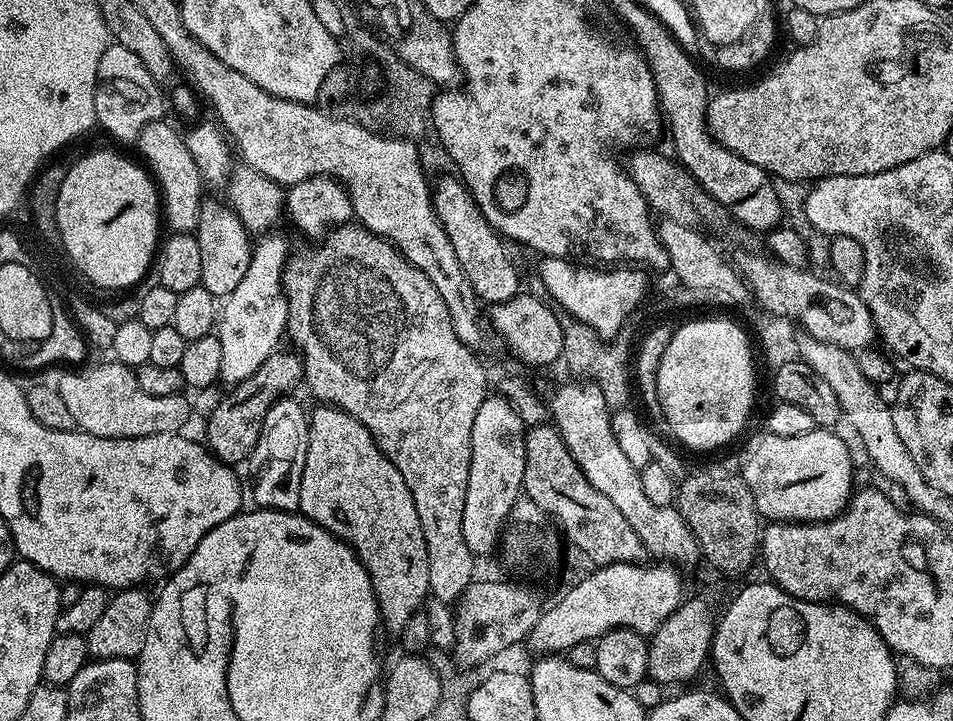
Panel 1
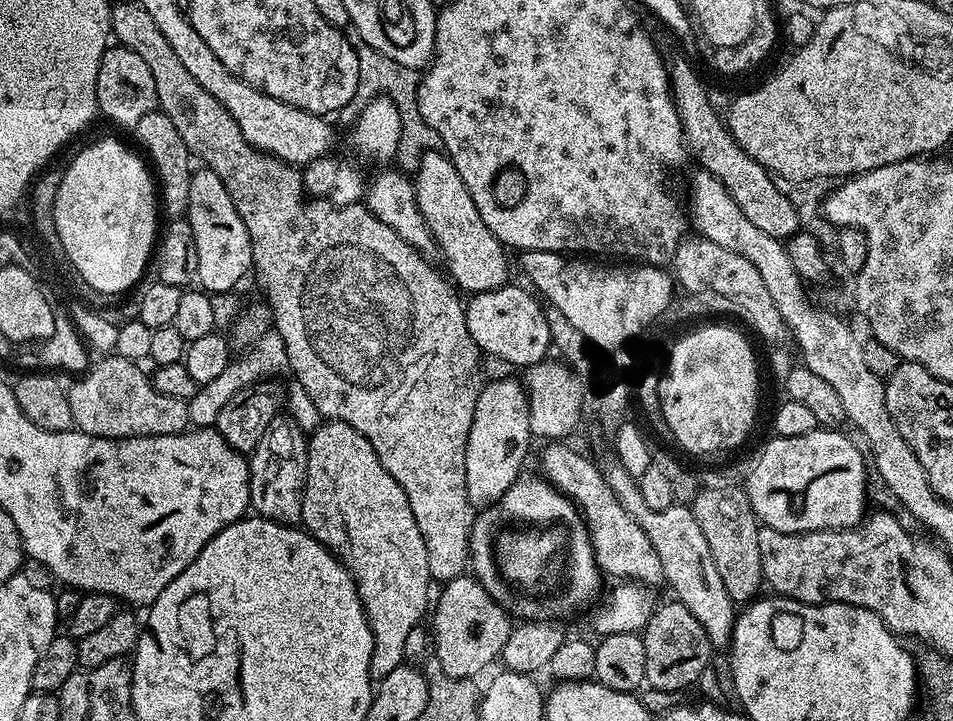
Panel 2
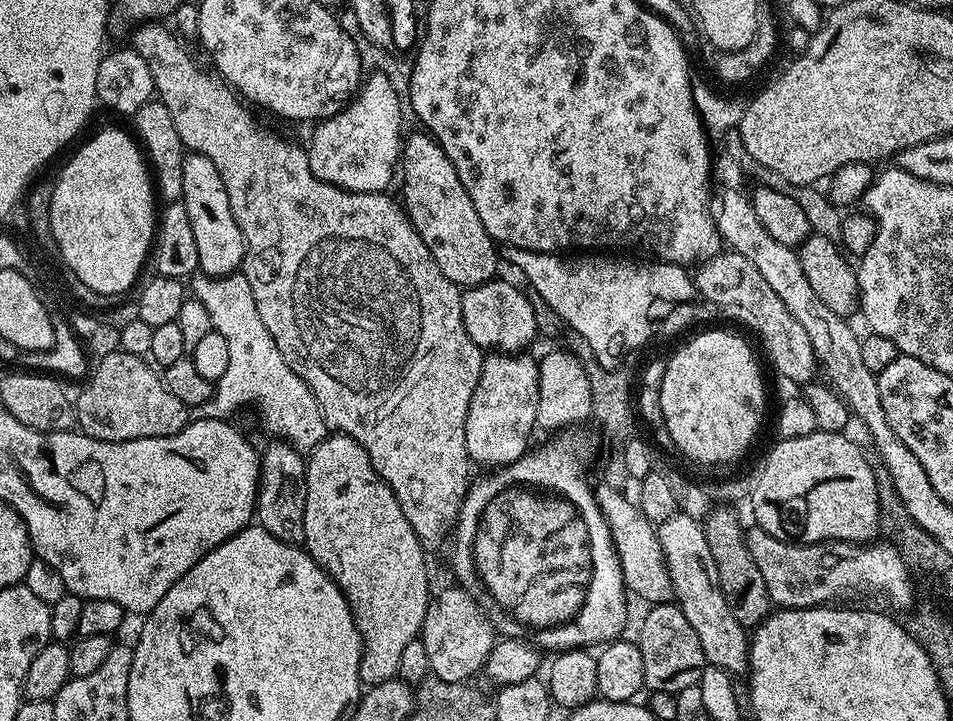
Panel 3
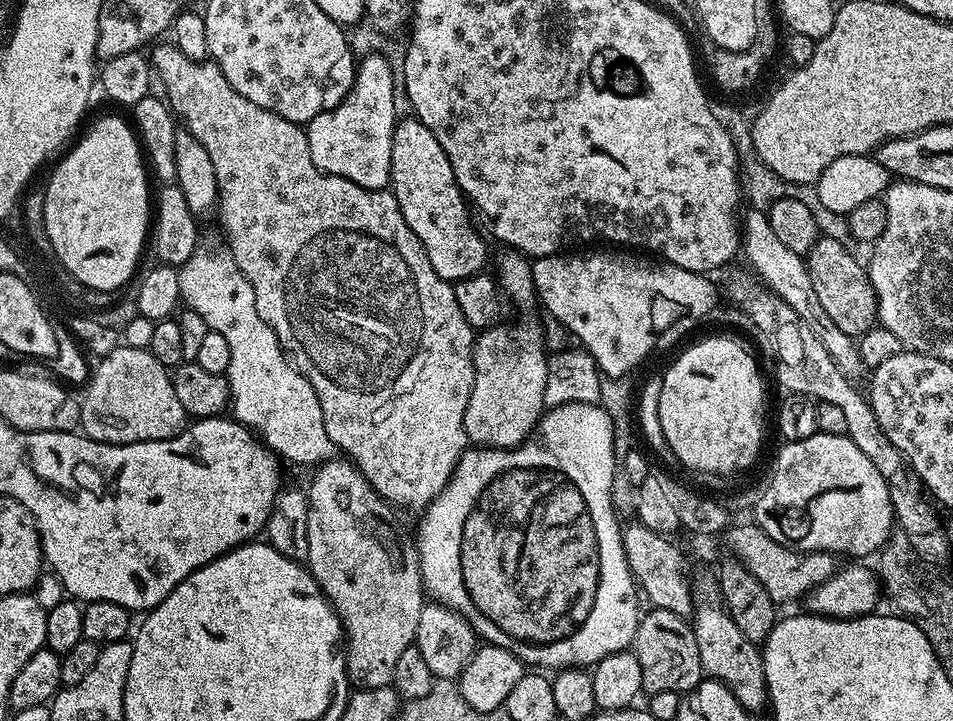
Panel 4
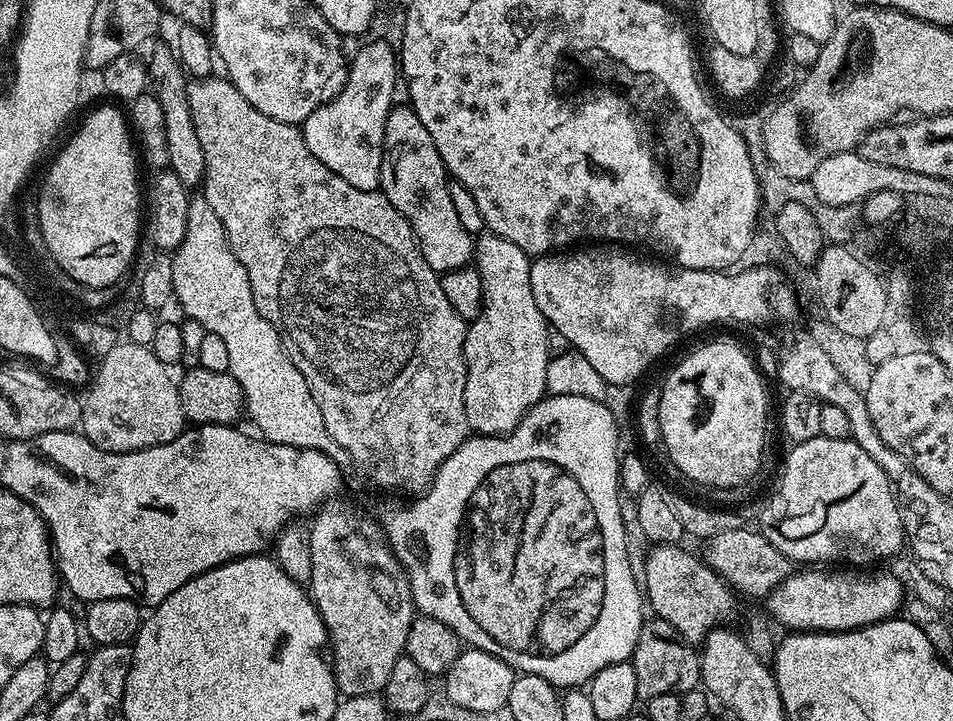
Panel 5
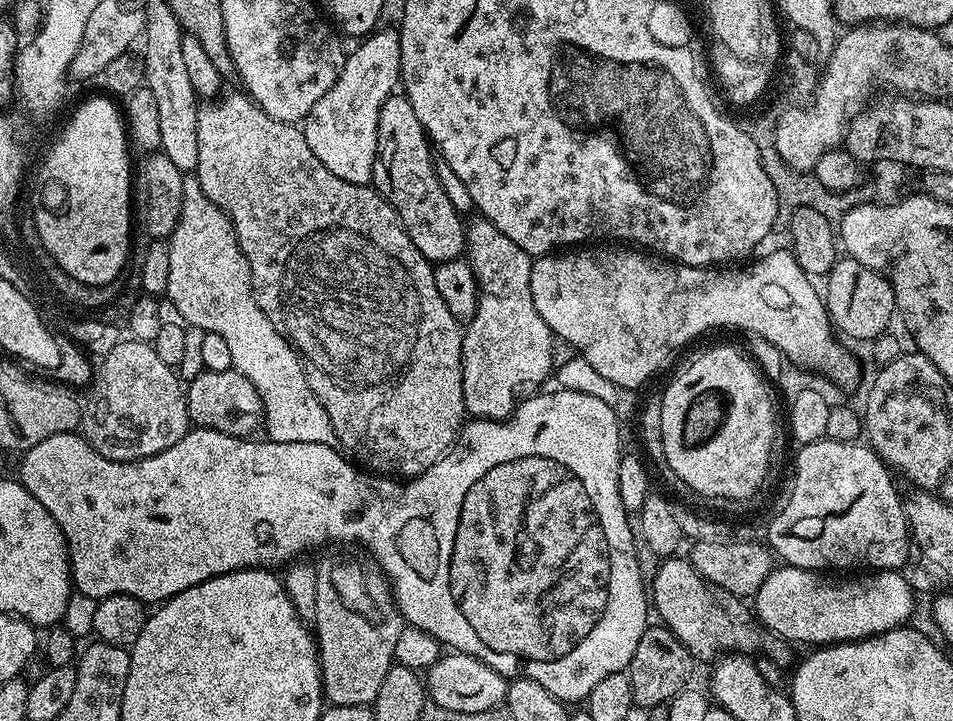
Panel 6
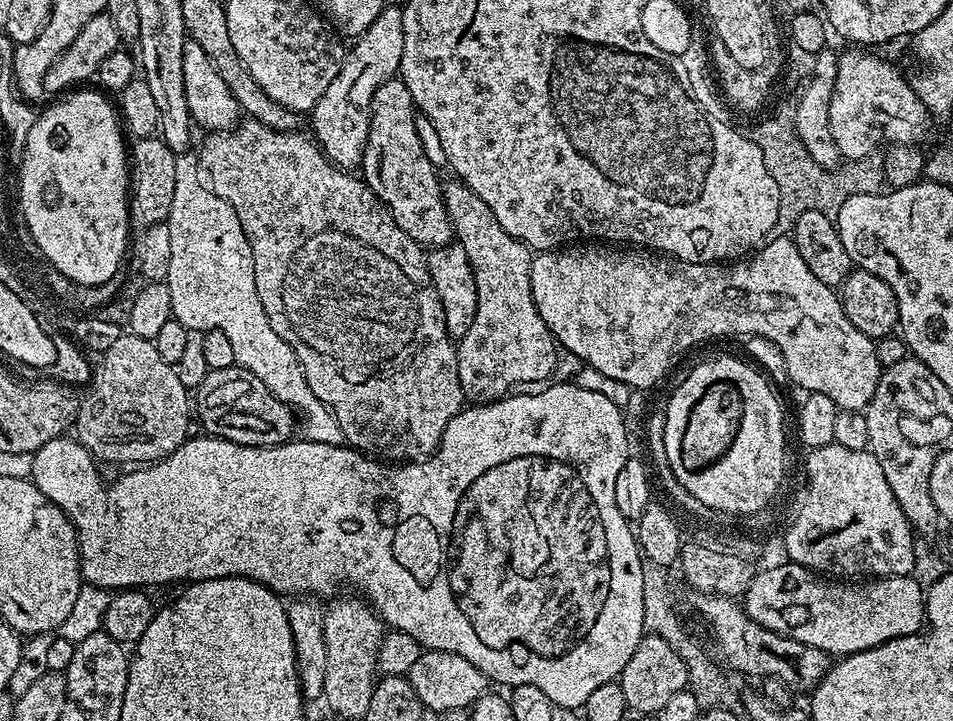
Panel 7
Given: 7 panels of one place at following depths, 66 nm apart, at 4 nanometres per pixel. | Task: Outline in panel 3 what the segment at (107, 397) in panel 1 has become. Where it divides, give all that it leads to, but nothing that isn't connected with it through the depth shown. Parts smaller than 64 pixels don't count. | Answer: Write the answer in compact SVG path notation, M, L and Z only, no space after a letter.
M112 352L91 369L86 383L74 400L76 424L85 436L99 440L162 438L178 434L190 422L189 409L166 390L161 373L143 356Z

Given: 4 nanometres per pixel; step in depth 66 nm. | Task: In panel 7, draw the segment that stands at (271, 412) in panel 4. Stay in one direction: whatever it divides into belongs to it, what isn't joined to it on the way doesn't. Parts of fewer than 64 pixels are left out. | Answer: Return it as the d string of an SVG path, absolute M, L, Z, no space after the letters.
M195 151L177 155L174 203L166 223L170 230L170 274L166 283L170 290L172 319L190 330L222 330L222 334L230 338L236 364L262 378L270 394L286 402L302 421L303 439L330 446L344 444L342 426L338 426L332 411L317 398L314 390L310 390L296 352L278 338L268 324L266 310L262 310L254 286L254 258L246 230L242 222L238 222L234 206L214 194Z

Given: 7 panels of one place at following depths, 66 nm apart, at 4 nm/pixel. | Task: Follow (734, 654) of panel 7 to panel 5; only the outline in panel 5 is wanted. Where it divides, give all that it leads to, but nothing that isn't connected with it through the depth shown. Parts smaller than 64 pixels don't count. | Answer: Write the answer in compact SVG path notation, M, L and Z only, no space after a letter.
M680 544L652 546L645 560L646 578L642 592L646 604L659 619L665 620L684 641L700 646L709 631L731 625L736 616L736 600L733 589L699 555L687 552Z

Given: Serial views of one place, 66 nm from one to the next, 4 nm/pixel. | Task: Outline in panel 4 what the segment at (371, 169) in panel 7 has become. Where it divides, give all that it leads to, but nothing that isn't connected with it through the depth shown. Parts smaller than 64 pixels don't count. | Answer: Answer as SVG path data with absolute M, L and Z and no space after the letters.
M397 119L390 146L390 174L390 191L396 195L406 226L422 242L434 274L449 282L481 275L488 260L488 248L479 230L472 225L473 213L454 178L446 150L438 146L438 138L426 130L421 120Z

